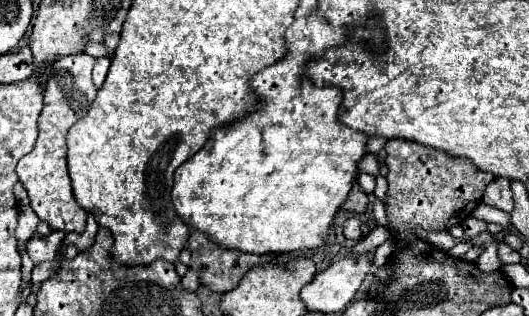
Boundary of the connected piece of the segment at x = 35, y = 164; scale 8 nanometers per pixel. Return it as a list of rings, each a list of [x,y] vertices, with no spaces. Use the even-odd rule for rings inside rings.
[[[73,54],[73,56],[63,56],[53,62],[49,80],[47,80],[47,92],[43,100],[43,110],[39,116],[39,138],[35,148],[25,154],[19,164],[17,164],[17,176],[23,182],[33,212],[39,216],[39,220],[47,222],[51,230],[61,230],[61,232],[83,232],[85,230],[85,220],[87,212],[77,206],[71,190],[71,180],[67,174],[67,144],[65,136],[69,128],[85,116],[89,110],[91,102],[95,100],[97,88],[91,80],[91,68],[95,64],[93,56],[87,54]]]

